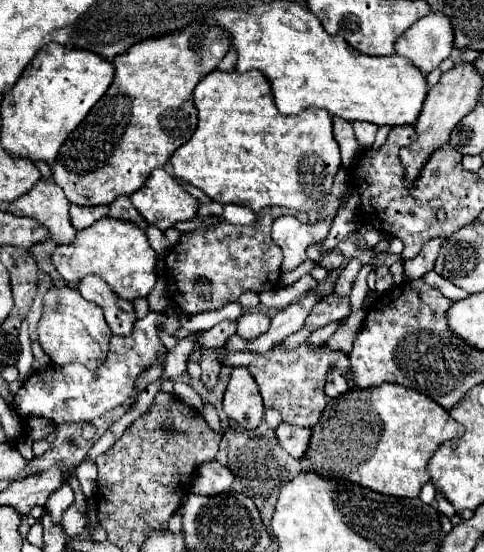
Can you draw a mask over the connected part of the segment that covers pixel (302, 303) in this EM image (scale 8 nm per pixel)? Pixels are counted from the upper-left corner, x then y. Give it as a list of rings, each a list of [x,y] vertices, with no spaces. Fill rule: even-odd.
[[[306,294],[300,300],[288,304],[286,308],[282,308],[270,324],[270,330],[264,336],[258,336],[252,342],[240,340],[238,334],[232,336],[232,340],[228,340],[226,350],[228,352],[258,352],[264,354],[268,350],[272,350],[276,344],[280,344],[286,336],[290,336],[292,332],[298,332],[306,320],[306,316],[312,312],[312,308],[322,300],[320,294]]]

